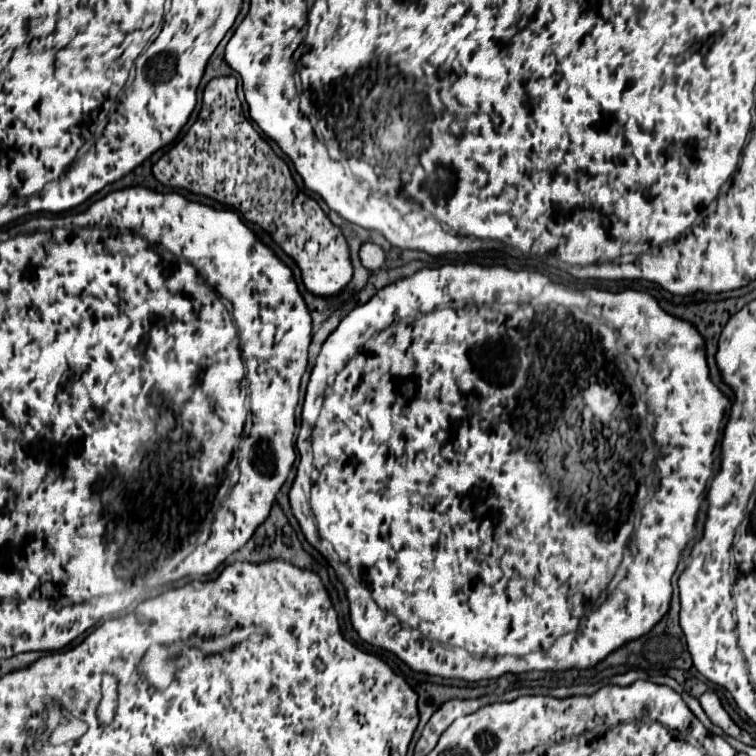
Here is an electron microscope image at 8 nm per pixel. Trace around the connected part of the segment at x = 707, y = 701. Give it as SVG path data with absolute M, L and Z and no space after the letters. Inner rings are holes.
M704 692L704 694L700 696L700 704L702 704L704 712L708 714L708 718L710 718L716 726L720 726L728 736L740 740L742 729L737 724L734 724L734 720L732 720L732 718L728 716L728 712L722 708L720 698L718 698L714 692Z

